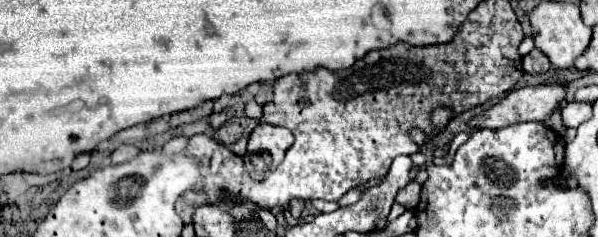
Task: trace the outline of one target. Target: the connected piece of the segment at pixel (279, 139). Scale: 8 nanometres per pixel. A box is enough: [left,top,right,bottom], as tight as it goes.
[244,123,294,181]

